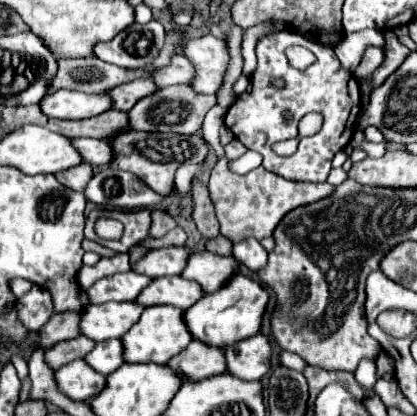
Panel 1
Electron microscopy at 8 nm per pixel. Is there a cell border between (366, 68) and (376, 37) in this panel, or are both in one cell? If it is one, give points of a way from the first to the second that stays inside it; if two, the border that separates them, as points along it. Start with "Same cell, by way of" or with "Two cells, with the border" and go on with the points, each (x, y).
Two cells, with the border (354, 75), (356, 68), (360, 65), (360, 60), (362, 54), (364, 53), (364, 48), (366, 48), (366, 46), (376, 45), (383, 47)

